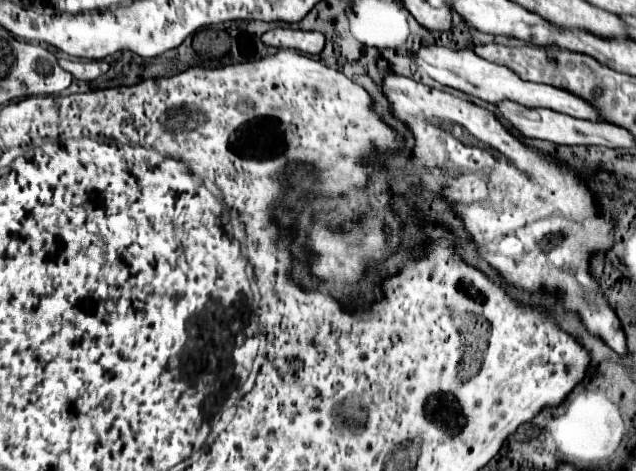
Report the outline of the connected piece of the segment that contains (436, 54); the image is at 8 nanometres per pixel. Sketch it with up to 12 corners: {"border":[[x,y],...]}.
{"border":[[419,47],[433,81],[495,103],[511,99],[607,121],[595,105],[553,85],[527,83],[473,49]]}

